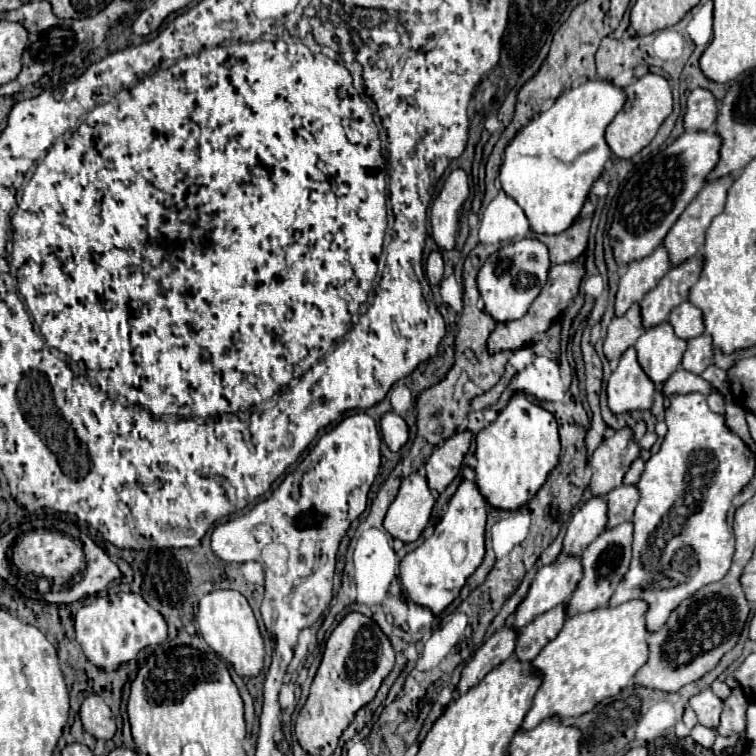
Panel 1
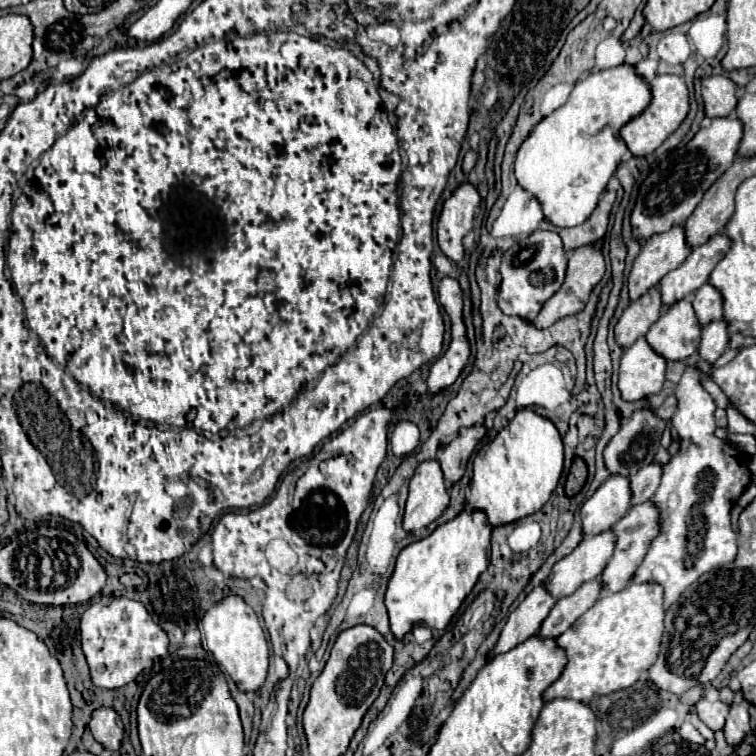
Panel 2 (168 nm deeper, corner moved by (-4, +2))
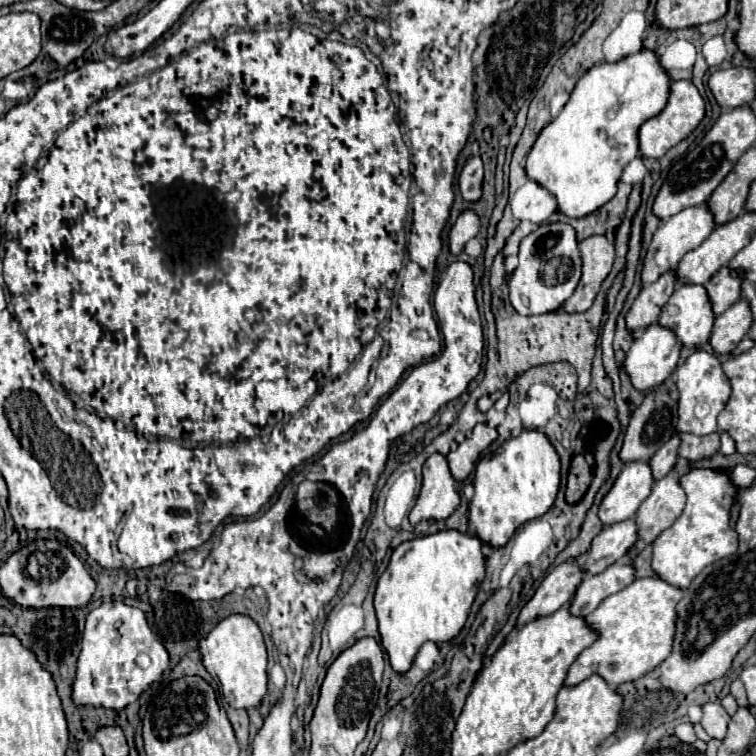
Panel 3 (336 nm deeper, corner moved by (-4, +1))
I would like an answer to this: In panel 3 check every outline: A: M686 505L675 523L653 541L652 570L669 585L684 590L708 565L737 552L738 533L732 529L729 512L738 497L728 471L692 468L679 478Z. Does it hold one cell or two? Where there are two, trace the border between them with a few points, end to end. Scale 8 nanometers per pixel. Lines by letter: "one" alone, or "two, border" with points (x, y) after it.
A: one

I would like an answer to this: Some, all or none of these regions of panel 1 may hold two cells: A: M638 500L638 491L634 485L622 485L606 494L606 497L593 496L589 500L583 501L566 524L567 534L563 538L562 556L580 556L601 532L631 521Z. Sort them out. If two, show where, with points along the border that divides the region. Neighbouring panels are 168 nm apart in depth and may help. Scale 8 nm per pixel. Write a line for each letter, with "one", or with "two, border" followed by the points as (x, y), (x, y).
A: two, border (606, 497), (605, 515), (607, 518), (604, 525), (606, 528)

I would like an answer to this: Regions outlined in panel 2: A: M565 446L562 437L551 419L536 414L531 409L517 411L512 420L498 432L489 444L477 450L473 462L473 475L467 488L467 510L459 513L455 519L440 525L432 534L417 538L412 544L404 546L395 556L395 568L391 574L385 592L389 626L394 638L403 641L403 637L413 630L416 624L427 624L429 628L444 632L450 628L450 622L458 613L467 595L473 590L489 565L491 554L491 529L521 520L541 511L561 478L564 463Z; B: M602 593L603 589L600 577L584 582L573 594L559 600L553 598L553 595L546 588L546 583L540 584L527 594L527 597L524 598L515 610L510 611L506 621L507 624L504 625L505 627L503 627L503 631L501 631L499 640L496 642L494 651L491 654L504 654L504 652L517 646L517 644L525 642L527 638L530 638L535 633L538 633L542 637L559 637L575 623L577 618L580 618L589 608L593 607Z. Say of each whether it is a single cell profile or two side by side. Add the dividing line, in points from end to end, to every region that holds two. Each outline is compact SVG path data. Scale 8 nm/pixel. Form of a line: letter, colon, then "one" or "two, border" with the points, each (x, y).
A: two, border (468, 509), (479, 509), (486, 516), (486, 520), (491, 527)
B: two, border (558, 601), (552, 606), (550, 612), (540, 624), (538, 632)

